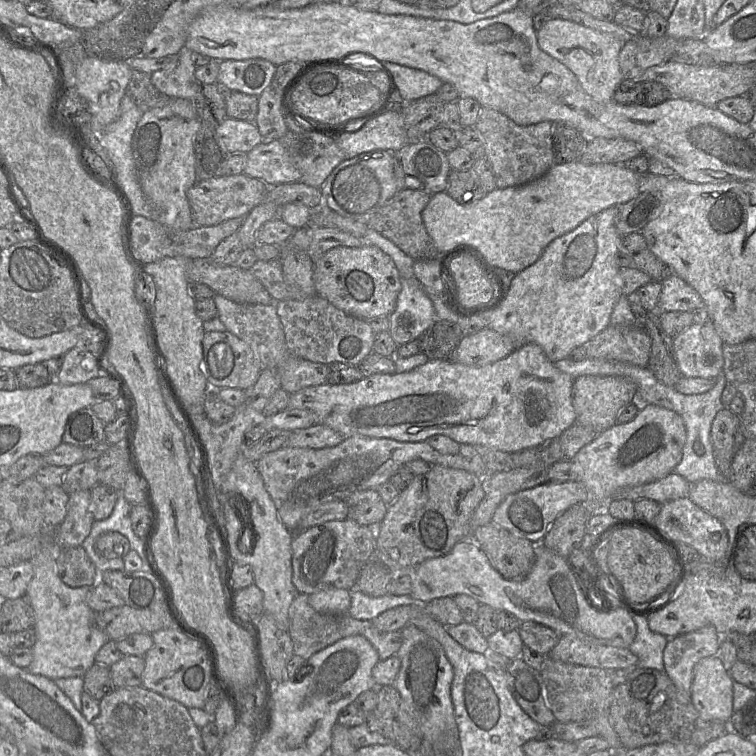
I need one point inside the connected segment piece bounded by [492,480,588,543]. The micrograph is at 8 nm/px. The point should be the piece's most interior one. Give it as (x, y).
(529, 513)

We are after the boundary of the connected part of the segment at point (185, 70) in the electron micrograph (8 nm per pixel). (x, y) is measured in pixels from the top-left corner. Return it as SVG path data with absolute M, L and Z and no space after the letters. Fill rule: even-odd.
M188 48L176 54L175 62L151 74L151 82L170 98L192 100L199 92L200 83L195 77L194 52Z

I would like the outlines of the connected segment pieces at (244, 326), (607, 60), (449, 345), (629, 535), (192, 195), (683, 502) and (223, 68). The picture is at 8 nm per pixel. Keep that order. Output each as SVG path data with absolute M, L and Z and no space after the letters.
M215 294L214 300L218 318L224 324L226 331L239 337L252 349L261 369L274 370L280 380L280 387L293 394L308 386L317 386L327 381L328 365L312 362L294 356L288 350L284 330L277 315L275 303L269 305L243 304Z
M550 18L537 30L537 42L542 51L566 66L578 79L584 91L599 103L613 101L613 95L623 80L619 66L621 39L561 18Z
M437 320L416 340L420 352L429 360L448 361L455 357L455 351L463 337L458 322Z
M623 528L611 536L607 561L622 582L627 597L641 605L664 595L680 575L679 565L669 548L654 535L638 528Z
M245 173L220 176L196 182L187 191L195 226L214 226L234 218L244 218L254 207L266 200L269 186Z
M688 496L660 504L655 524L667 536L692 546L707 562L722 560L728 547L728 534L725 526L716 517L696 505Z
M224 60L220 62L217 83L228 89L251 96L259 96L269 86L276 66L266 60Z

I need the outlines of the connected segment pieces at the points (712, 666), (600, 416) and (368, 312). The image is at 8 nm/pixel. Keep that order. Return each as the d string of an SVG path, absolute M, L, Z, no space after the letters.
M719 655L701 659L694 667L691 702L703 719L728 722L733 713L733 679Z
M582 375L574 380L573 405L576 422L601 433L617 423L617 416L621 409L631 404L638 391L638 385L625 377Z
M337 246L315 261L314 286L317 294L336 308L370 320L391 315L401 291L401 277L391 257L376 246Z

